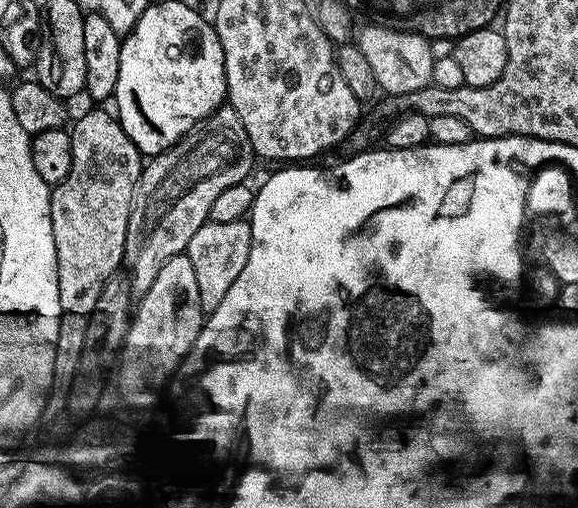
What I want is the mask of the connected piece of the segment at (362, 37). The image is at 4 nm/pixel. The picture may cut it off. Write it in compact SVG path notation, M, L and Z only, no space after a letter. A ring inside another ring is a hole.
M366 25L359 31L356 44L364 59L368 59L369 65L372 66L372 73L376 75L376 83L383 94L414 93L420 87L431 84L435 55L431 42L419 33L408 33L401 27L389 29L386 25Z

